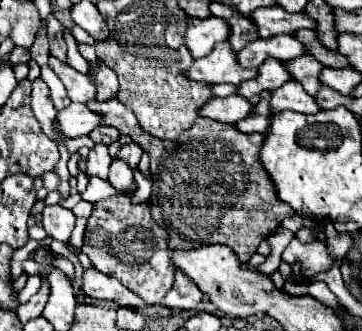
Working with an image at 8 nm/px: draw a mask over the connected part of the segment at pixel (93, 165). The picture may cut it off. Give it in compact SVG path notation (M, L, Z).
M98 143L94 149L90 149L86 157L86 175L108 179L110 163L112 163L112 157L108 155L108 147L104 143Z

